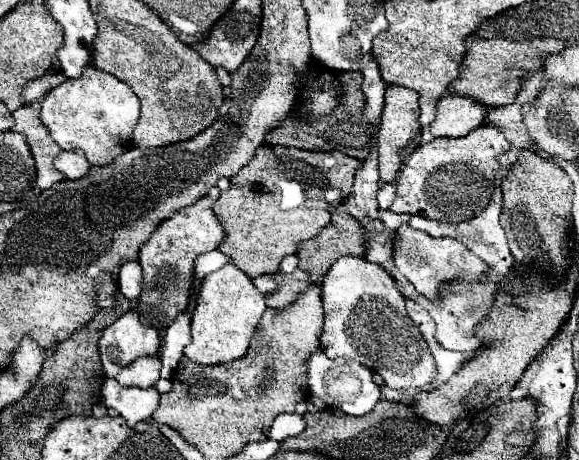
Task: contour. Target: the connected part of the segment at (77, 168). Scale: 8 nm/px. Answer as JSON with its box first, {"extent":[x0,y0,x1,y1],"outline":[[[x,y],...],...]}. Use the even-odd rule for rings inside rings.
{"extent":[56,151,90,179],"outline":[[[62,151],[56,161],[56,169],[64,173],[68,179],[80,179],[90,171],[90,163],[82,151]]]}

